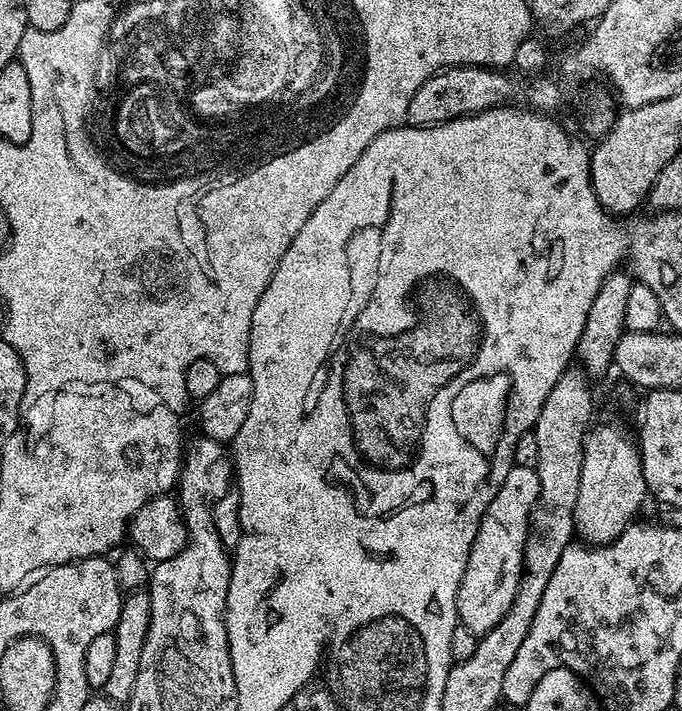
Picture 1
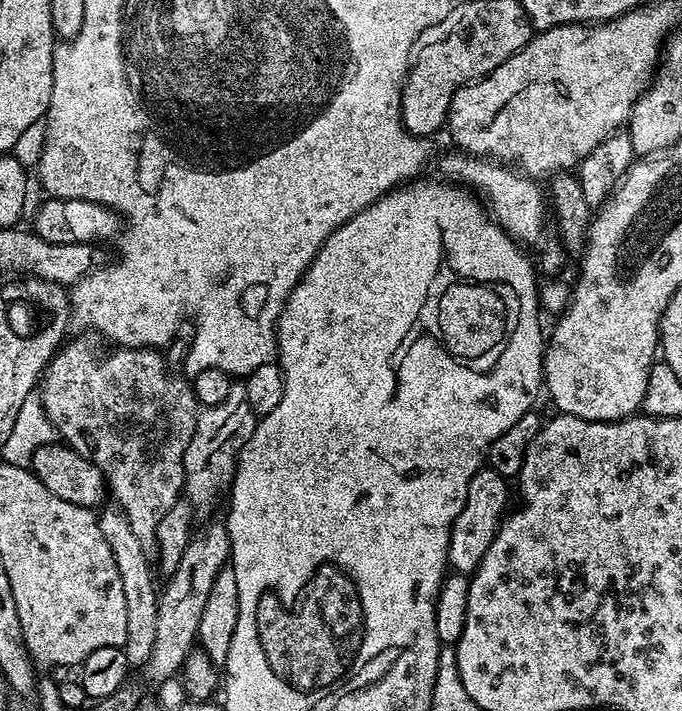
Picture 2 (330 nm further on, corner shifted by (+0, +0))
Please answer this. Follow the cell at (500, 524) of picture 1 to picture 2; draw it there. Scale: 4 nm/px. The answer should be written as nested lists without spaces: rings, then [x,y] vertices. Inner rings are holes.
[[[487,466],[474,474],[466,494],[466,506],[462,506],[462,514],[458,514],[458,518],[452,523],[452,537],[448,547],[448,562],[452,572],[465,574],[475,572],[486,550],[490,550],[490,542],[494,542],[496,531],[500,529],[502,517],[505,515],[504,507],[508,504],[508,484],[509,481],[505,477],[498,475],[493,468]]]

